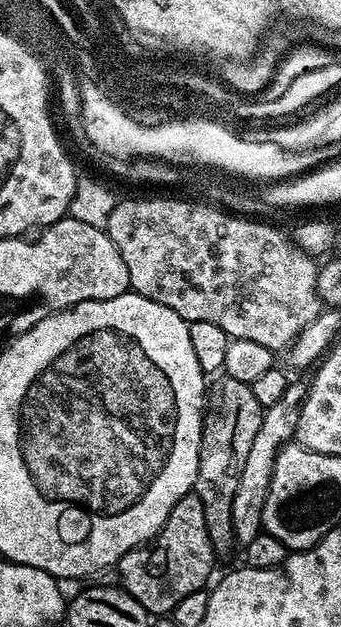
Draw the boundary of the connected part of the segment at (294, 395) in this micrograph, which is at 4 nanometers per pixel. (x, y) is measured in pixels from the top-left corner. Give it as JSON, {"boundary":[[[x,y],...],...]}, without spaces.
{"boundary":[[[289,381],[286,392],[282,392],[282,400],[264,407],[262,428],[258,428],[258,436],[254,436],[254,445],[240,469],[236,491],[230,504],[230,520],[232,521],[233,539],[241,547],[248,546],[254,536],[262,533],[264,521],[262,512],[266,508],[266,496],[270,492],[270,480],[274,474],[274,460],[283,446],[288,445],[296,436],[298,416],[302,416],[302,404],[308,394],[305,383]]]}

